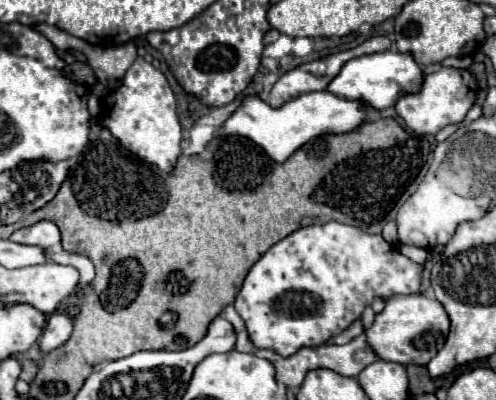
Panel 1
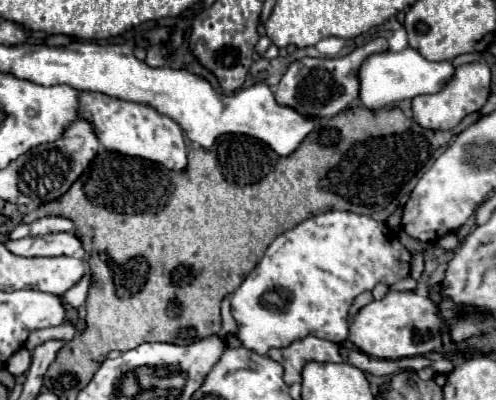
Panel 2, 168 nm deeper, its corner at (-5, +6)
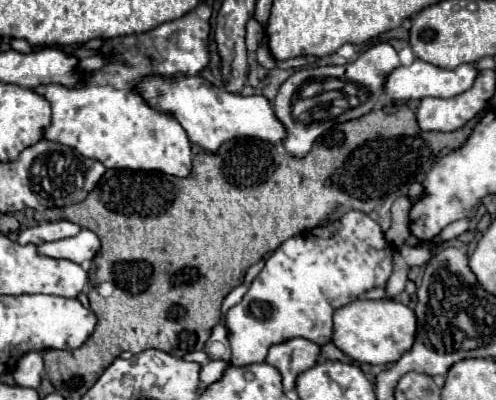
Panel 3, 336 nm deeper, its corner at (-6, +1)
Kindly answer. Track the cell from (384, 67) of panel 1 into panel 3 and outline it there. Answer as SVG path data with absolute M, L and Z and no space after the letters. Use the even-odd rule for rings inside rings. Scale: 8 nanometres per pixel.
M414 59L410 67L398 67L388 75L384 91L388 99L400 99L400 101L424 99L424 97L454 97L454 95L468 91L474 85L478 73L480 71L474 65L460 65L456 69L440 69L432 63Z

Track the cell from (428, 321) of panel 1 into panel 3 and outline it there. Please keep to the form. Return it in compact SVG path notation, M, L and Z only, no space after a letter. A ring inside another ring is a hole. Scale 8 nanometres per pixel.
M356 299L334 313L334 333L332 343L348 355L356 363L370 363L370 365L388 365L400 359L406 353L416 335L416 315L410 307L394 301L394 299L380 299L380 301L362 301Z

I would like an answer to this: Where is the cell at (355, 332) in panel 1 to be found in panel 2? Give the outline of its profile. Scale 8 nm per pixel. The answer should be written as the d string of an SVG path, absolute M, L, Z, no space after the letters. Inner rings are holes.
M363 292L363 294L359 294L359 296L353 300L353 306L351 306L351 310L349 310L349 318L353 318L353 316L359 312L359 308L367 306L371 300L373 300L371 292Z

